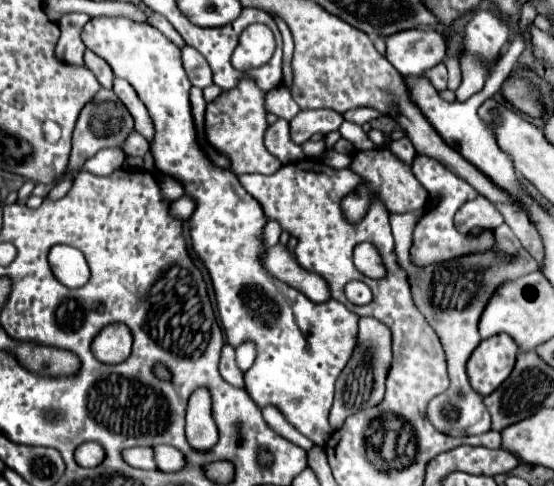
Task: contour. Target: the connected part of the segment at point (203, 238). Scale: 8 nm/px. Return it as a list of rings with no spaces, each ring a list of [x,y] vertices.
[[[92,18],[92,22],[84,26],[82,34],[84,34],[86,48],[90,48],[100,58],[104,58],[114,70],[114,76],[128,80],[136,90],[136,94],[140,96],[140,100],[144,102],[144,106],[148,108],[156,128],[156,138],[152,144],[156,168],[164,174],[178,178],[186,186],[186,194],[194,196],[196,200],[196,210],[190,218],[192,248],[200,256],[204,268],[212,278],[218,312],[222,318],[228,344],[232,344],[234,348],[244,342],[256,344],[256,362],[244,374],[246,380],[244,388],[248,396],[258,404],[258,408],[276,406],[296,430],[300,430],[314,444],[324,446],[326,438],[330,438],[332,434],[332,428],[328,424],[328,412],[334,398],[334,382],[342,372],[342,368],[346,366],[346,362],[350,360],[350,352],[354,350],[356,336],[358,336],[358,316],[338,300],[312,304],[304,294],[280,282],[262,266],[262,254],[264,254],[262,232],[268,222],[266,214],[262,212],[258,200],[242,188],[242,184],[230,170],[216,168],[200,150],[196,142],[196,130],[194,130],[190,100],[188,100],[188,92],[192,84],[182,68],[180,48],[172,44],[166,36],[162,36],[162,32],[158,32],[154,26],[136,24],[128,18]]]

